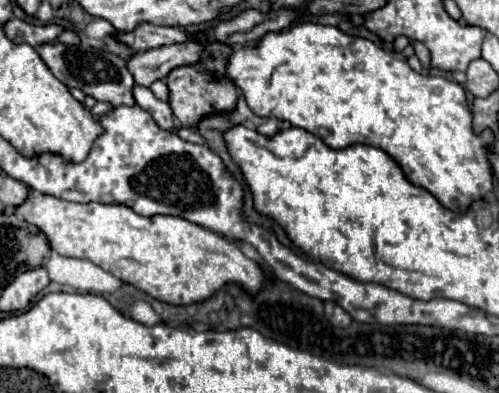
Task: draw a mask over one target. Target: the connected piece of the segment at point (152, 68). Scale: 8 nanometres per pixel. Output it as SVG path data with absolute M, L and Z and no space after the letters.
M192 37L188 43L182 45L168 45L136 53L128 59L126 65L136 85L150 87L154 81L164 79L174 67L200 65L200 61L202 61L202 47L196 41L196 37Z

